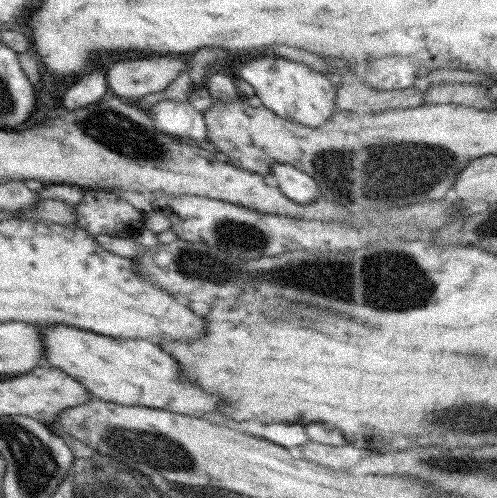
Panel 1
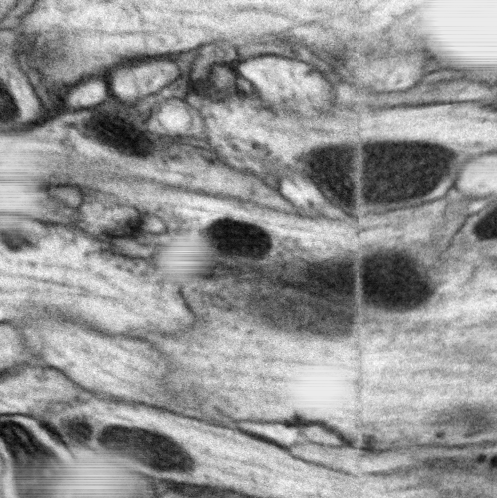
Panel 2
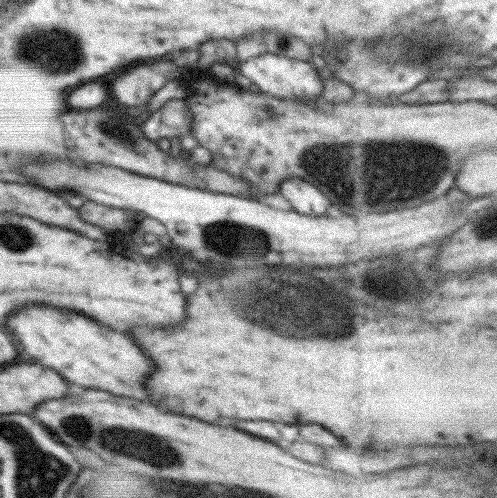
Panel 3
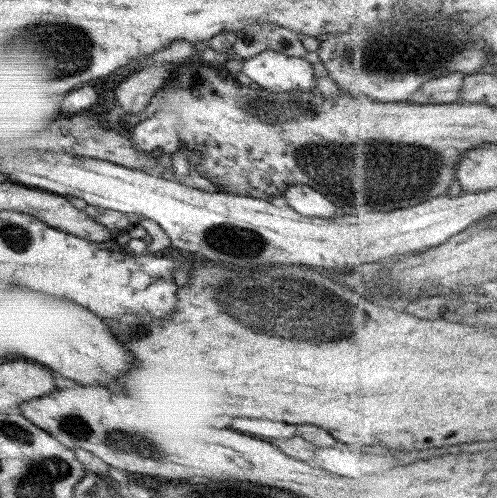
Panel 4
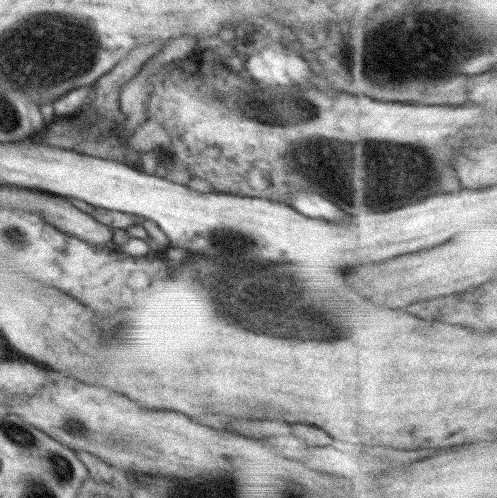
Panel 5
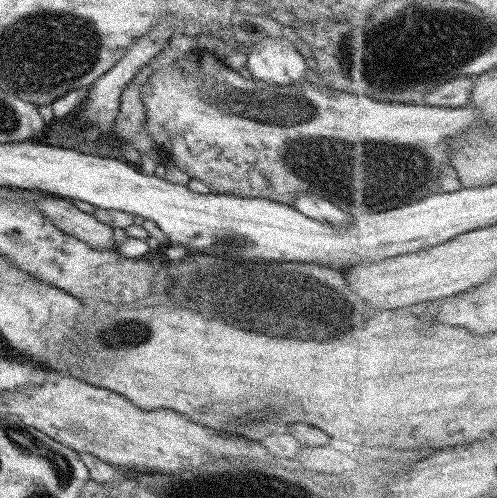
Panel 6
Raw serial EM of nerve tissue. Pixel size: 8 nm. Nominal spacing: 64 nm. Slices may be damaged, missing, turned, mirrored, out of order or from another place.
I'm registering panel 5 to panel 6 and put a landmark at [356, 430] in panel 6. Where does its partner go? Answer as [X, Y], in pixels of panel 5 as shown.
[356, 430]

